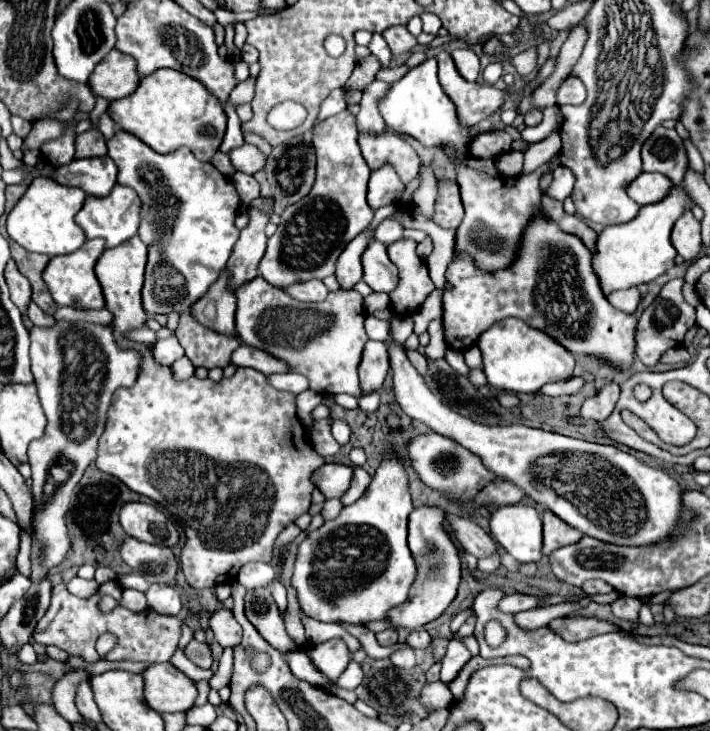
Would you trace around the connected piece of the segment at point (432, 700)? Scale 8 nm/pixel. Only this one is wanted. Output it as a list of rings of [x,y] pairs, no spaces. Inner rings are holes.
[[[440,681],[424,685],[424,689],[420,693],[420,701],[422,701],[422,705],[432,707],[432,709],[450,709],[454,705],[454,697],[452,697],[450,689],[444,687],[444,683],[440,683]]]

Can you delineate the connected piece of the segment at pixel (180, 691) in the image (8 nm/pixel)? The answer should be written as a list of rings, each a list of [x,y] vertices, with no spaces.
[[[172,663],[150,665],[144,673],[144,699],[158,713],[188,711],[198,695],[194,681],[180,673]]]

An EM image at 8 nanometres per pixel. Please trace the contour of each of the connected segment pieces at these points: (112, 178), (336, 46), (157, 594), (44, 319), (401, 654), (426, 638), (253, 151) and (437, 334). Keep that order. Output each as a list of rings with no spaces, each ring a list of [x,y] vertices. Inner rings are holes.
[[[92,157],[92,159],[76,159],[62,167],[36,165],[44,177],[54,175],[54,179],[62,185],[80,187],[86,195],[108,195],[116,185],[116,163],[106,157]]]
[[[329,36],[324,42],[324,47],[330,56],[337,58],[345,50],[346,44],[345,41],[338,36]]]
[[[160,583],[150,585],[150,589],[146,591],[146,599],[148,599],[148,607],[164,615],[178,615],[182,609],[182,603],[180,603],[182,597],[170,585],[160,585]]]
[[[30,303],[28,307],[28,319],[36,325],[36,327],[52,327],[56,321],[52,315],[46,315],[42,309],[38,309],[38,305]]]
[[[404,649],[404,651],[396,651],[390,655],[390,661],[400,667],[400,669],[412,669],[416,665],[414,661],[414,651],[412,649]]]
[[[416,629],[416,631],[412,631],[410,633],[410,637],[408,637],[408,645],[412,647],[412,649],[428,649],[430,647],[430,635],[424,631],[424,629]]]
[[[242,145],[238,149],[232,149],[228,153],[228,157],[230,157],[236,171],[242,171],[242,173],[248,173],[248,175],[254,175],[266,163],[266,157],[254,145]]]
[[[434,319],[428,325],[428,333],[430,333],[430,343],[426,345],[426,355],[430,359],[442,359],[446,353],[446,341],[442,335],[442,319]]]

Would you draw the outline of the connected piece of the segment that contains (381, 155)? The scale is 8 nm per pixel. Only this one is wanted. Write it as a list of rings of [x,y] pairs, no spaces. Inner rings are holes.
[[[389,130],[381,134],[361,133],[358,143],[362,156],[371,170],[379,168],[384,163],[390,163],[394,165],[404,185],[408,185],[416,177],[420,159],[403,136]]]

